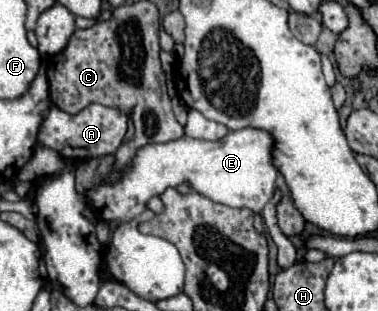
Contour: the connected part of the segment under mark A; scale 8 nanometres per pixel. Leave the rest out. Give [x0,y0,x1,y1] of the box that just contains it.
[38,104,128,158]

